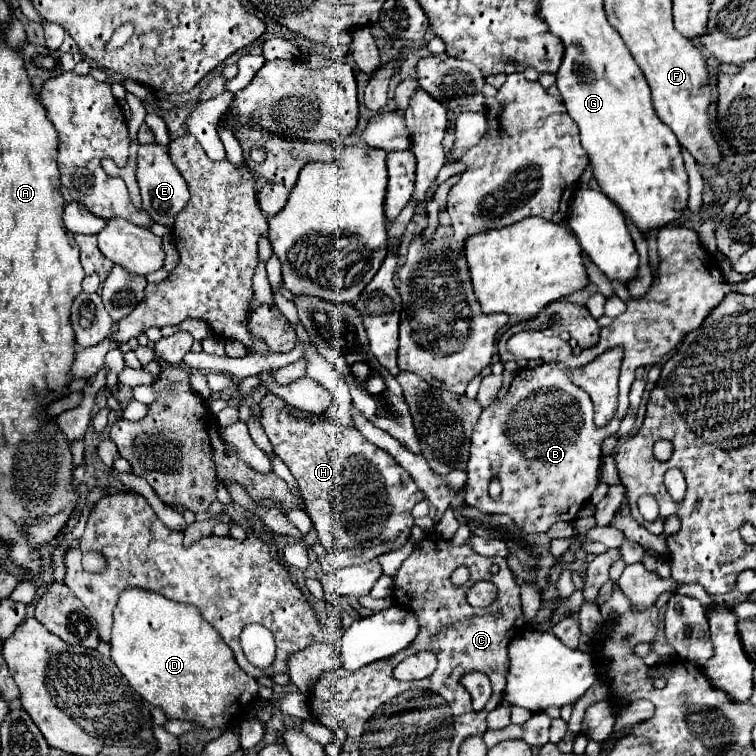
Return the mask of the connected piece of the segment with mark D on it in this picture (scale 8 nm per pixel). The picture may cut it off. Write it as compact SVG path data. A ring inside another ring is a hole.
M126 589L120 595L120 601L114 609L114 627L112 627L112 661L128 679L132 689L140 693L148 703L160 707L166 713L166 719L184 719L198 723L204 729L236 727L248 711L252 709L258 697L258 683L246 675L234 659L232 649L220 639L218 631L200 615L192 605L178 603L152 593L146 589Z

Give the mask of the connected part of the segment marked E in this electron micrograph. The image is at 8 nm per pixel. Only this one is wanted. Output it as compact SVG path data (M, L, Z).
M158 143L140 145L136 155L136 179L138 179L138 187L142 195L142 205L150 213L154 223L172 227L176 215L186 207L190 193L180 171L174 167L174 163L168 157L168 147Z

